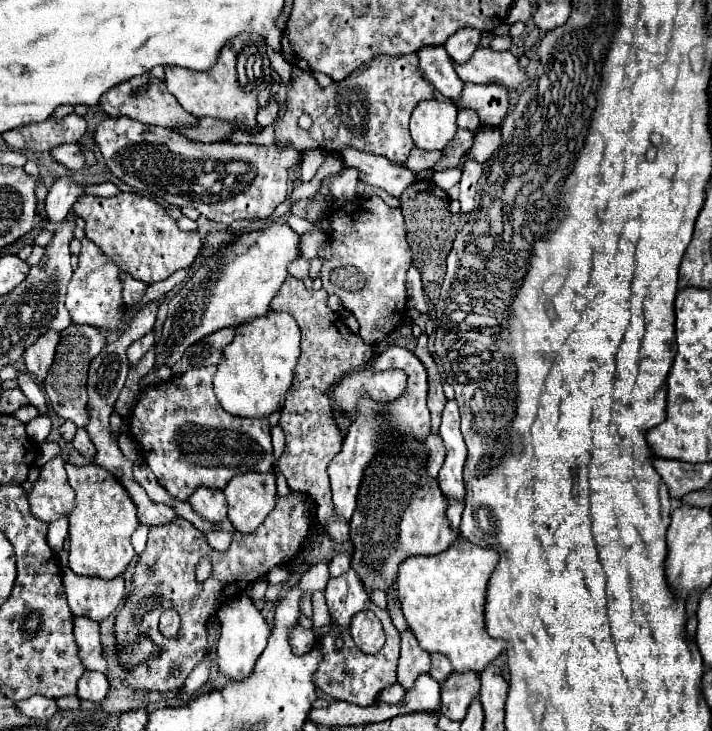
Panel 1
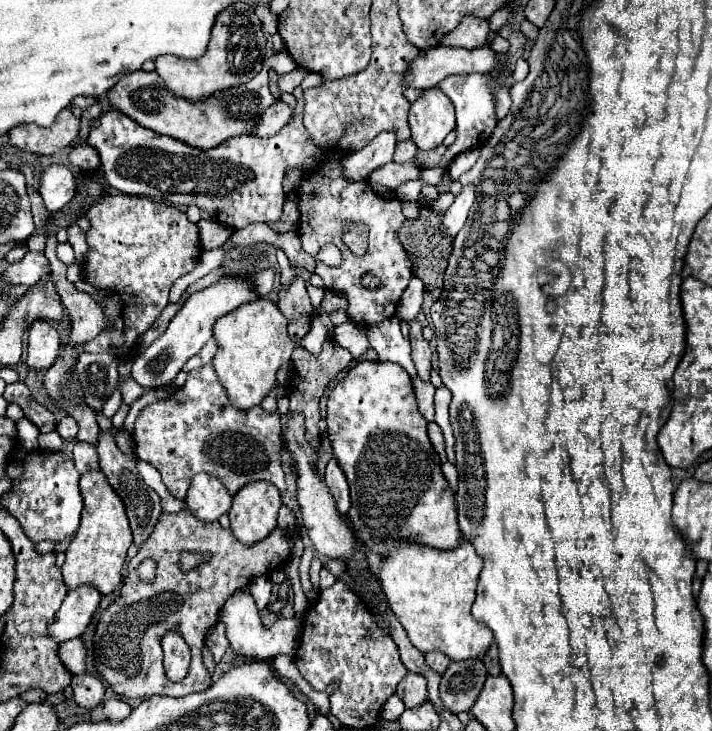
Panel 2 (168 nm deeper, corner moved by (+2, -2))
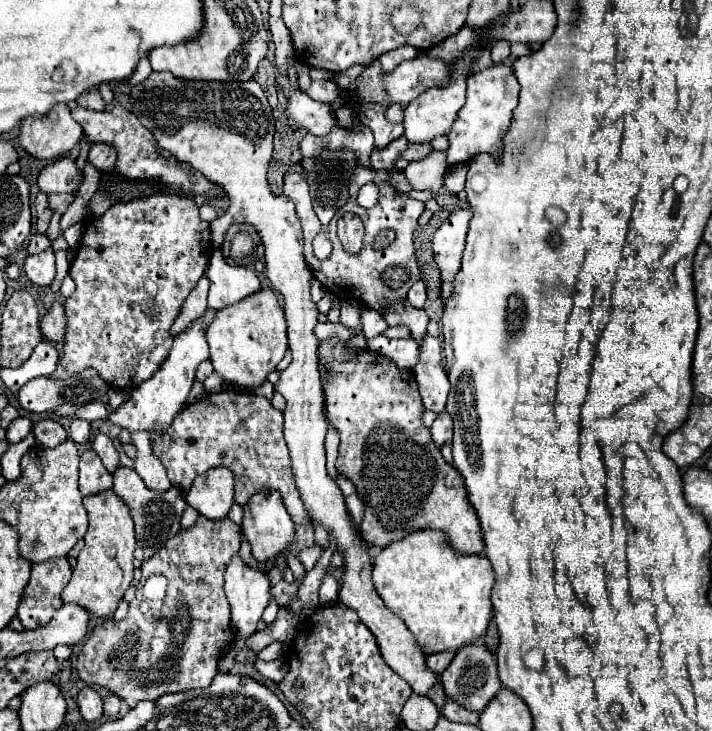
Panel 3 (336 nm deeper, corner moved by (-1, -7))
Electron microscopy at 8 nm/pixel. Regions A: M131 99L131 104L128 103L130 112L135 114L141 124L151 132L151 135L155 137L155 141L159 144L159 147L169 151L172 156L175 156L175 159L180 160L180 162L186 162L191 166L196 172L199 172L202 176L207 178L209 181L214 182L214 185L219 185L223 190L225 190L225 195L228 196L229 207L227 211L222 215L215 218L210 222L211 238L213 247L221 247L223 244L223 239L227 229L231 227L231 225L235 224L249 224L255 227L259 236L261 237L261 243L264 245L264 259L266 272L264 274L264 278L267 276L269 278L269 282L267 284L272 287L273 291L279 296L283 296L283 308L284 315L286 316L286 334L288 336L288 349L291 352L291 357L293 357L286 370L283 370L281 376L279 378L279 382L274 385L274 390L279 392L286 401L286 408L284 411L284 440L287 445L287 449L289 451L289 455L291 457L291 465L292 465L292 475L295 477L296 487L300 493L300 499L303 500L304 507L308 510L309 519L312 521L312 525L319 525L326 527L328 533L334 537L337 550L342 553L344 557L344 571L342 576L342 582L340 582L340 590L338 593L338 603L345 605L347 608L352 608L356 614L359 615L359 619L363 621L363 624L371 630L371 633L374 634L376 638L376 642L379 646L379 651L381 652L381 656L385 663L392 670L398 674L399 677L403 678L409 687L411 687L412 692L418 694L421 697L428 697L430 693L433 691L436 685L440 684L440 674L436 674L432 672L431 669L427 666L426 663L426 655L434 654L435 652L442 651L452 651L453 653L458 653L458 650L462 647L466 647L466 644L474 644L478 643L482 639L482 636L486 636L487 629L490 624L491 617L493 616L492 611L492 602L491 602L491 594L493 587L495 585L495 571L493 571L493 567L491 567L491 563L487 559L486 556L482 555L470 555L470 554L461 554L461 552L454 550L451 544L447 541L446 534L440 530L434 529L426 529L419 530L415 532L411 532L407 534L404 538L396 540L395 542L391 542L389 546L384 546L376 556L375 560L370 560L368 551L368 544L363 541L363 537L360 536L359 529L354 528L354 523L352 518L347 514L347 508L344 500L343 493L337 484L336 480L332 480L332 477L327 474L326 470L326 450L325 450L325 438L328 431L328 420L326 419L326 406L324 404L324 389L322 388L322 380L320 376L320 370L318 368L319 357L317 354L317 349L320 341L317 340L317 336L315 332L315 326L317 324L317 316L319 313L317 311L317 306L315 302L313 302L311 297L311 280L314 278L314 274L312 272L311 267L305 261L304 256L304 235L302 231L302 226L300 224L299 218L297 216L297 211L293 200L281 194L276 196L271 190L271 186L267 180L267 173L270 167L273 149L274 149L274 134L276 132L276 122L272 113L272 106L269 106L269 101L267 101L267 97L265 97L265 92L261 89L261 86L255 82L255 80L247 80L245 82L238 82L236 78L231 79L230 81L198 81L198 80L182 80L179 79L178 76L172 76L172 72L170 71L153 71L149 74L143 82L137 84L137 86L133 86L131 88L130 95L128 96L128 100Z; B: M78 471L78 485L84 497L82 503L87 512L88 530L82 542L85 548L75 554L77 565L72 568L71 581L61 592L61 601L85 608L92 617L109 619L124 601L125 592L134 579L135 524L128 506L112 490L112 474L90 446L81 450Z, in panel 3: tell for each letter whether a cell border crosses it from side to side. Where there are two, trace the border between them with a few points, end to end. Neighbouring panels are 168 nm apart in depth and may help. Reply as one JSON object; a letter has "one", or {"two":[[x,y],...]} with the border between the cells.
{"A":{"two":[[373,560],[370,578],[374,590],[404,624],[425,655]]},"B":{"two":[[111,489],[92,493],[84,497]]}}

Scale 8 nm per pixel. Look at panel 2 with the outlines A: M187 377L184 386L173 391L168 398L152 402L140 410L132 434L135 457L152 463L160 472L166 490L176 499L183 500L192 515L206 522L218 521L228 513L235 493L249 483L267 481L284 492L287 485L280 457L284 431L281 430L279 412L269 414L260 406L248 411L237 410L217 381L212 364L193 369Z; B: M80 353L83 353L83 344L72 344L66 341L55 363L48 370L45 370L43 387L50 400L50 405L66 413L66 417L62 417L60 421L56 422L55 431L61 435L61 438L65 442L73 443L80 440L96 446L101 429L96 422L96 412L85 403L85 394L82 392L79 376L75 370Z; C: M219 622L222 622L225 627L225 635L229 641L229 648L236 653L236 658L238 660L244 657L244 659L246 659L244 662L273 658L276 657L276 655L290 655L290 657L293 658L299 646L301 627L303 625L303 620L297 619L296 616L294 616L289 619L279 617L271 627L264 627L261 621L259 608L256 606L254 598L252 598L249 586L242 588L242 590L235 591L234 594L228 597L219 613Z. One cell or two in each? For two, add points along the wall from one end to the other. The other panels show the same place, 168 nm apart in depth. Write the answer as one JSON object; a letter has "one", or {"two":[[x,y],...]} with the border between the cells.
{"A":{"two":[[233,495],[213,475],[207,472],[200,472],[189,482],[183,500]]},"B":{"two":[[66,416],[71,416],[76,422],[77,439]]},"C":"one"}

